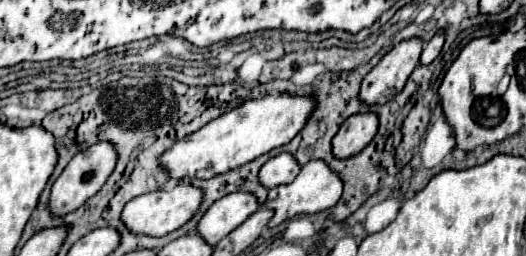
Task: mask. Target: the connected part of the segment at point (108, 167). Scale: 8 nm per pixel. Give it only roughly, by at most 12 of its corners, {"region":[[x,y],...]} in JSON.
{"region":[[112,142],[78,152],[52,186],[56,216],[80,208],[116,168]]}

